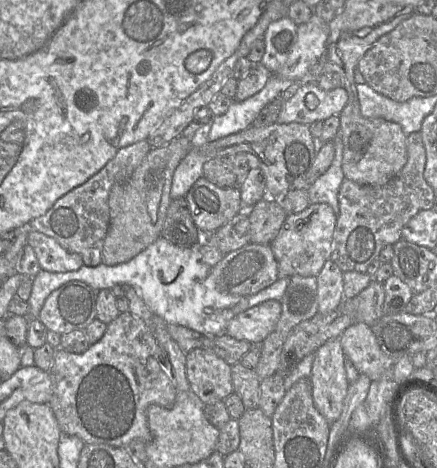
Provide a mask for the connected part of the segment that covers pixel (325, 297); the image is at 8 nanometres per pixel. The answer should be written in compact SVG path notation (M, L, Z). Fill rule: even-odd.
M328 259L315 278L317 281L318 313L330 314L344 300L343 272L332 260Z

